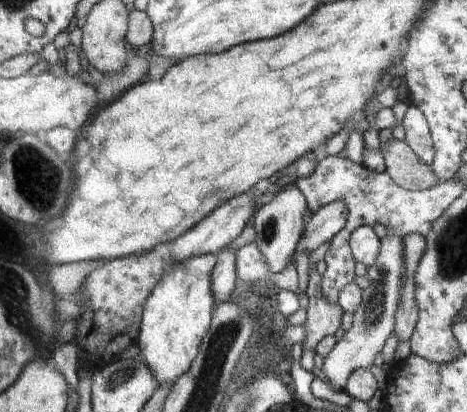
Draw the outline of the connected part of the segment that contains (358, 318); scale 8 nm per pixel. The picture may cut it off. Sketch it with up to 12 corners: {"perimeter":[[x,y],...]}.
{"perimeter":[[385,234],[365,269],[352,324],[323,358],[333,391],[369,369],[394,331],[401,238]]}

